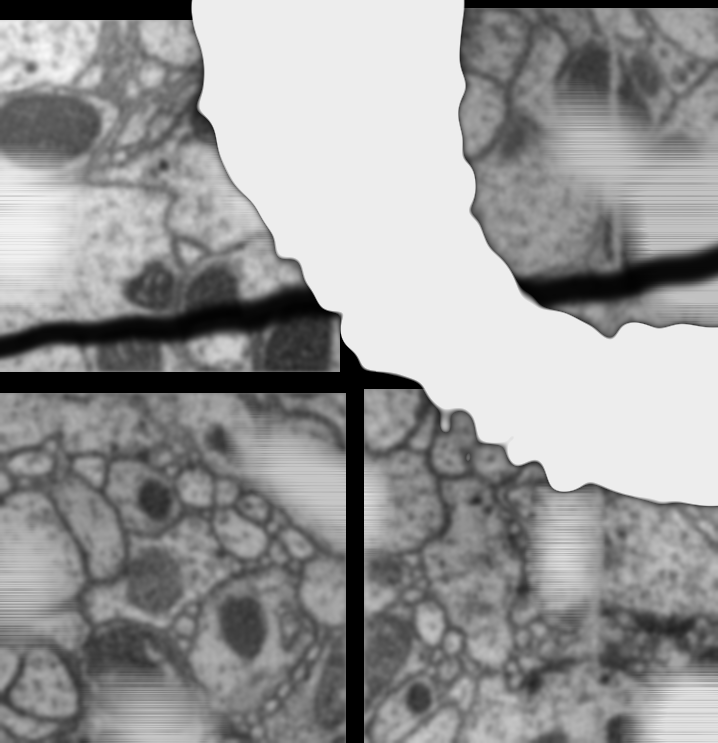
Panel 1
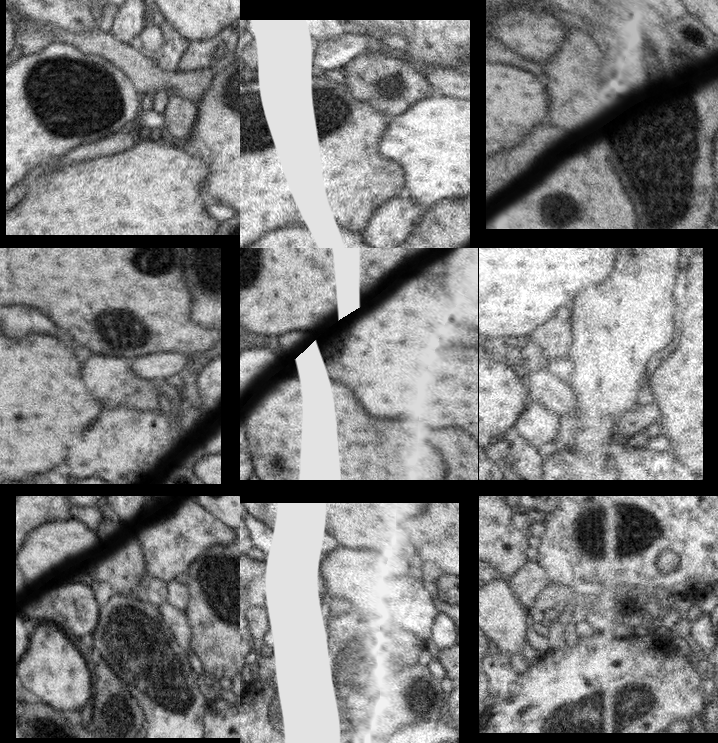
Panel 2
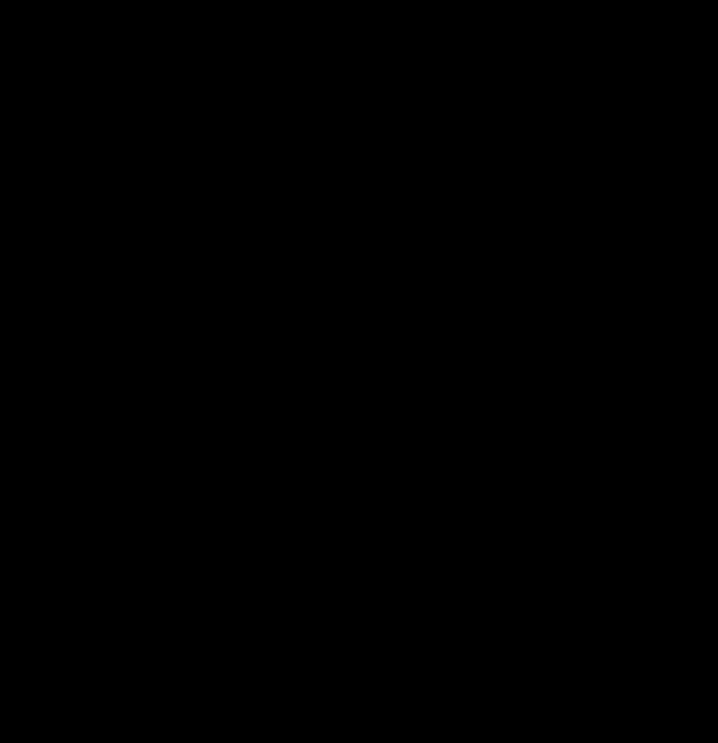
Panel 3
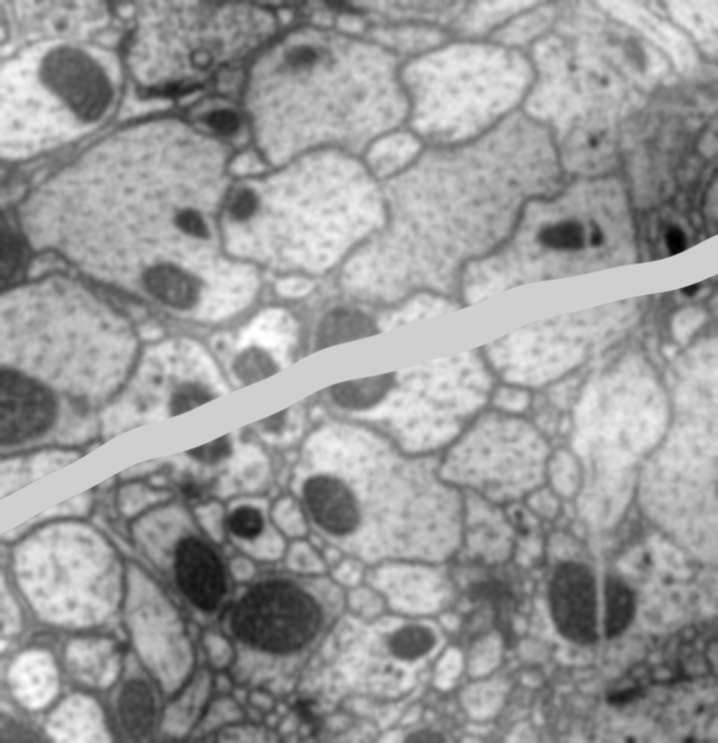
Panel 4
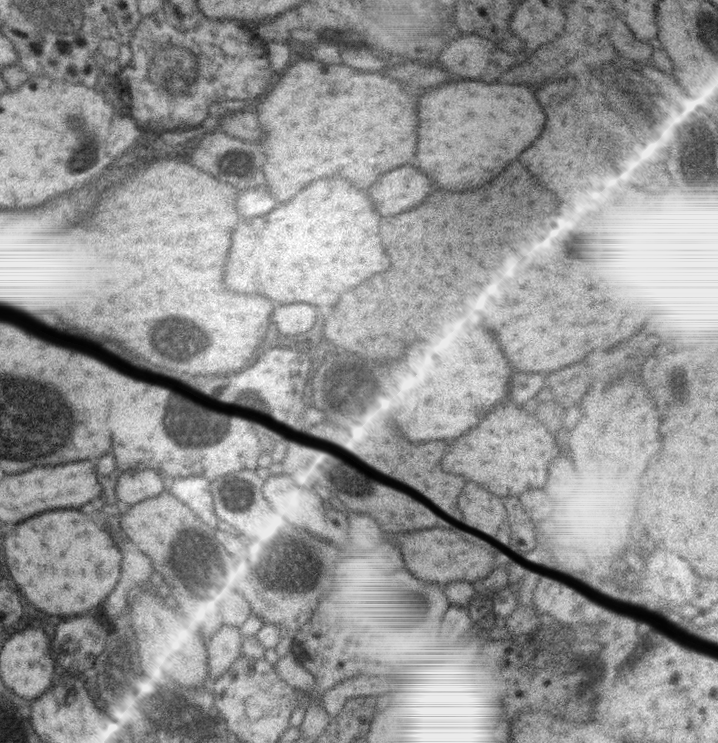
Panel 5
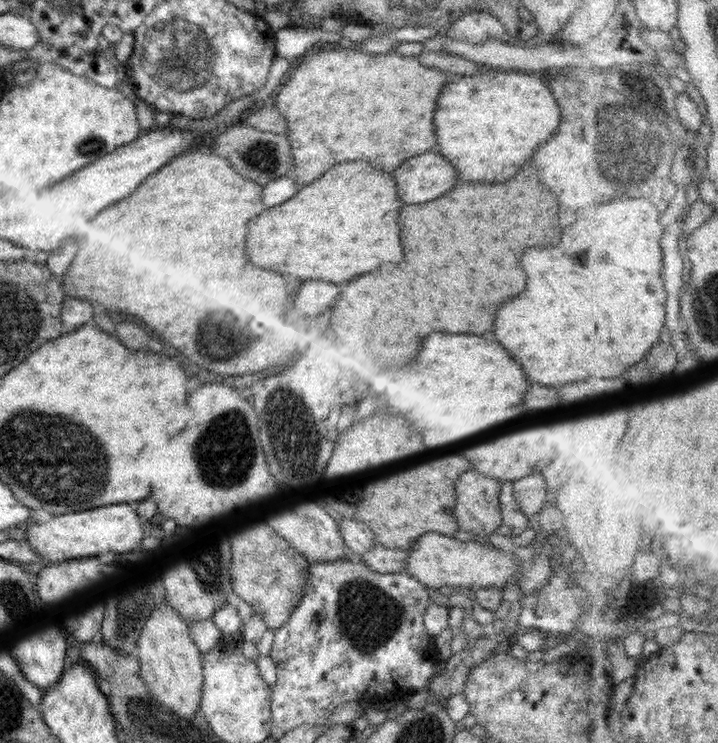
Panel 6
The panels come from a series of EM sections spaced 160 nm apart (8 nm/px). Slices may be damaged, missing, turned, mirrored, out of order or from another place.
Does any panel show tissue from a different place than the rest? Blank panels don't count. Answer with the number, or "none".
none

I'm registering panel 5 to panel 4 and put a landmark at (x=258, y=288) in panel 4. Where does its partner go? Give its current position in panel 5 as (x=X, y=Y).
(x=250, y=330)

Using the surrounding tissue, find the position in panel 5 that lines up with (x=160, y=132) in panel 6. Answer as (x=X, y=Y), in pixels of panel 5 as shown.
(x=151, y=147)

